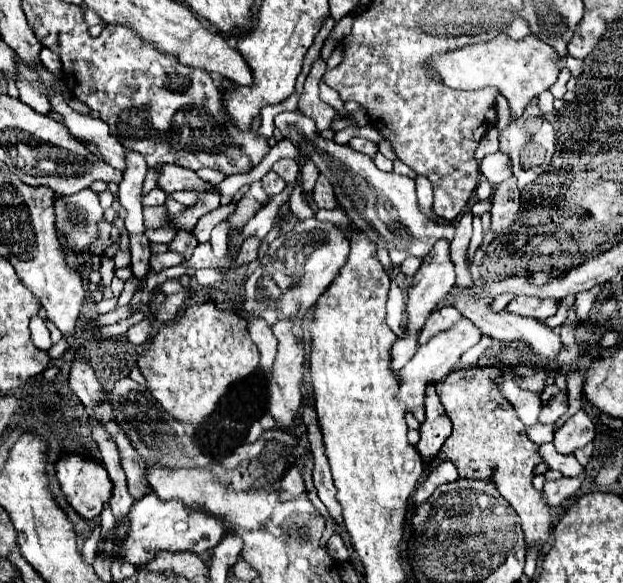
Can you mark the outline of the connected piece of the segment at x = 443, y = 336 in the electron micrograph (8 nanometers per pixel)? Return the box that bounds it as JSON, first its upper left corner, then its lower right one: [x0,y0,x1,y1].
[396,318,480,414]

